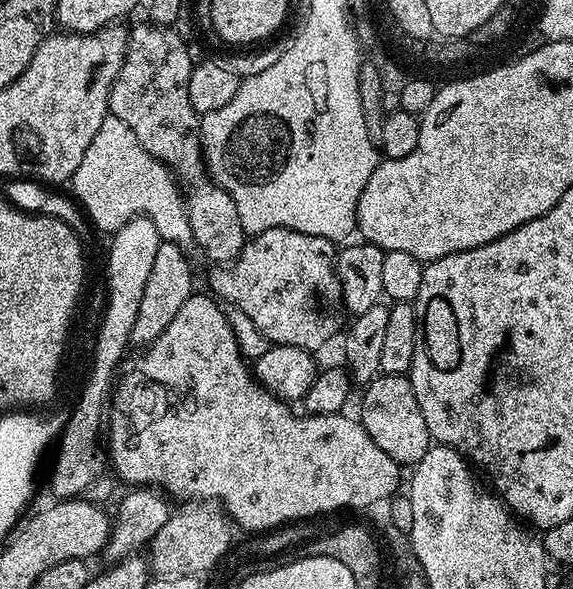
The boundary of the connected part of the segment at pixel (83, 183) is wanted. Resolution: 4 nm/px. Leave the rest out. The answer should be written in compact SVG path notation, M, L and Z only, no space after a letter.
M108 116L101 120L97 136L93 136L89 148L85 148L85 156L81 156L81 164L77 164L73 185L74 197L86 217L106 232L119 230L130 218L144 216L157 224L157 232L164 242L182 243L191 233L185 200L174 174L141 148L129 124L119 118Z

